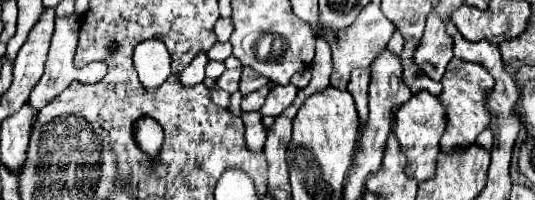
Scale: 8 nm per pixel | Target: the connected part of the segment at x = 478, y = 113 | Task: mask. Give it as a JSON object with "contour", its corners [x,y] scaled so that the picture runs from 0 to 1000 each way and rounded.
{"contour":[[[847,295],[836,325],[836,355],[828,375],[828,455],[821,465],[821,505],[832,535],[836,585],[836,635],[821,715],[828,765],[877,735],[914,625],[914,575],[907,575],[907,435],[921,435],[921,405],[914,395],[910,355],[899,355],[899,335],[884,315],[862,315],[862,295]]]}

